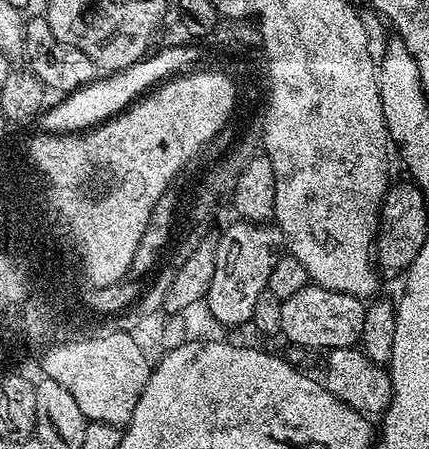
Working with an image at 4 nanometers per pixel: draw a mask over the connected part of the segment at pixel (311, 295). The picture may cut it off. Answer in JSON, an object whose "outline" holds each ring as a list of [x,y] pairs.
{"outline":[[[308,283],[294,298],[286,298],[282,302],[283,339],[297,344],[300,348],[351,348],[361,343],[363,324],[366,319],[366,309],[357,297],[339,292],[326,290],[317,284]]]}

